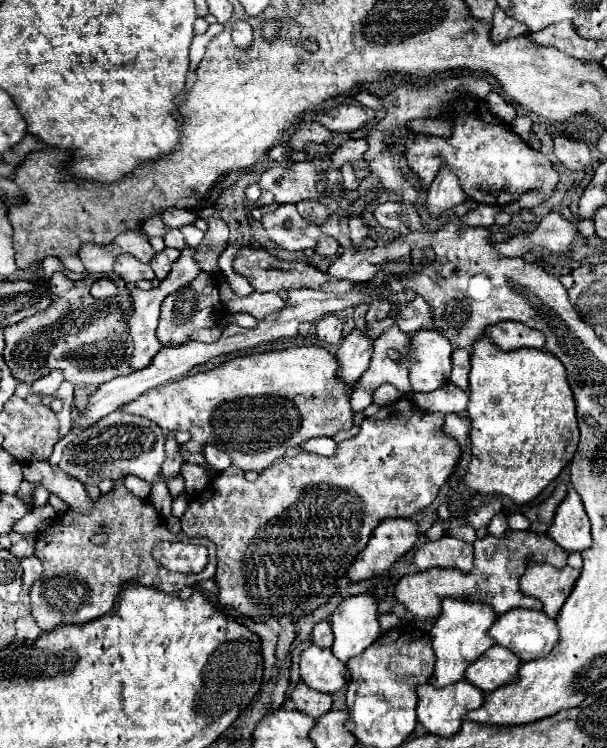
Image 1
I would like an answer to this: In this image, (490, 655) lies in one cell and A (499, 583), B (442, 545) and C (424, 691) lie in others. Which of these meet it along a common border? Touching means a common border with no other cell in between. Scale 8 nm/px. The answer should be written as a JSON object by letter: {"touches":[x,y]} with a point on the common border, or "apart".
{"A":"apart","B":"apart","C":{"touches":[474,685]}}

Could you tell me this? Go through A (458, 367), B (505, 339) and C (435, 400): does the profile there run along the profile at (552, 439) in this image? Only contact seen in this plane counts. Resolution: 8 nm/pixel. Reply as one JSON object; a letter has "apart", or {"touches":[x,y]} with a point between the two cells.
{"A":{"touches":[469,370]},"B":{"touches":[512,349]},"C":{"touches":[468,401]}}

